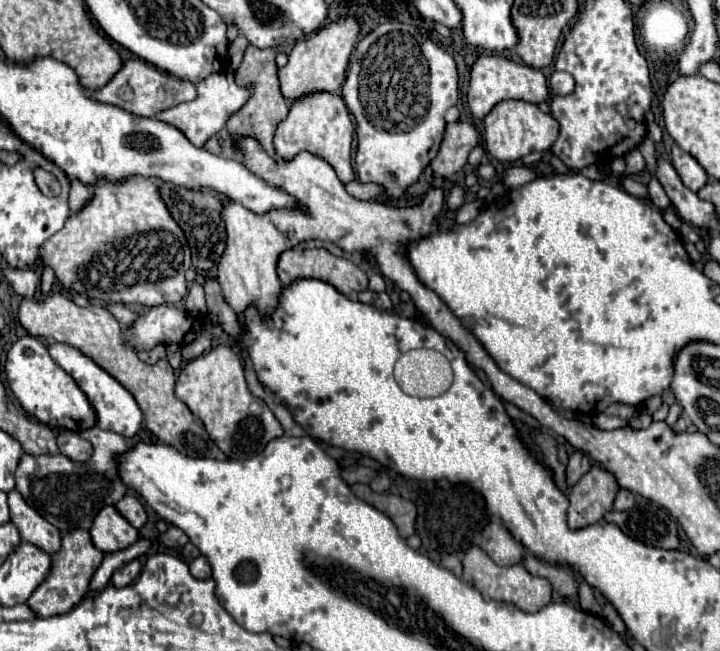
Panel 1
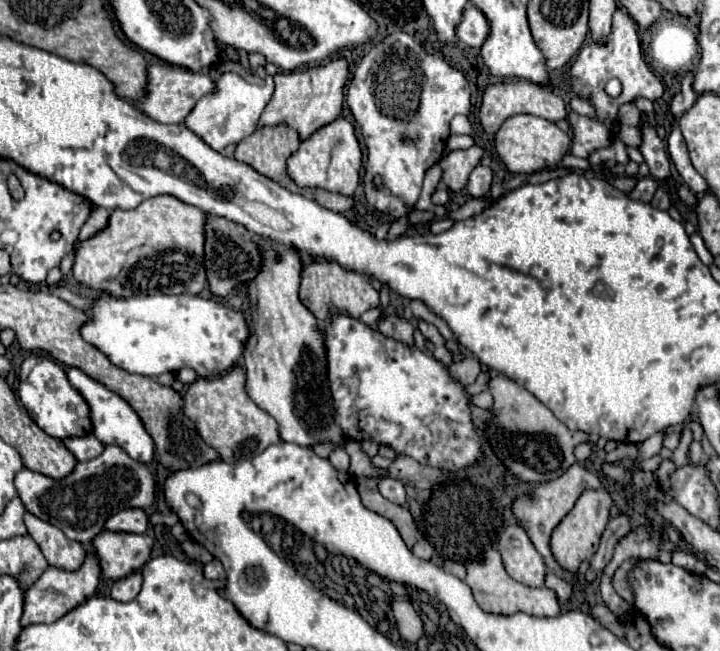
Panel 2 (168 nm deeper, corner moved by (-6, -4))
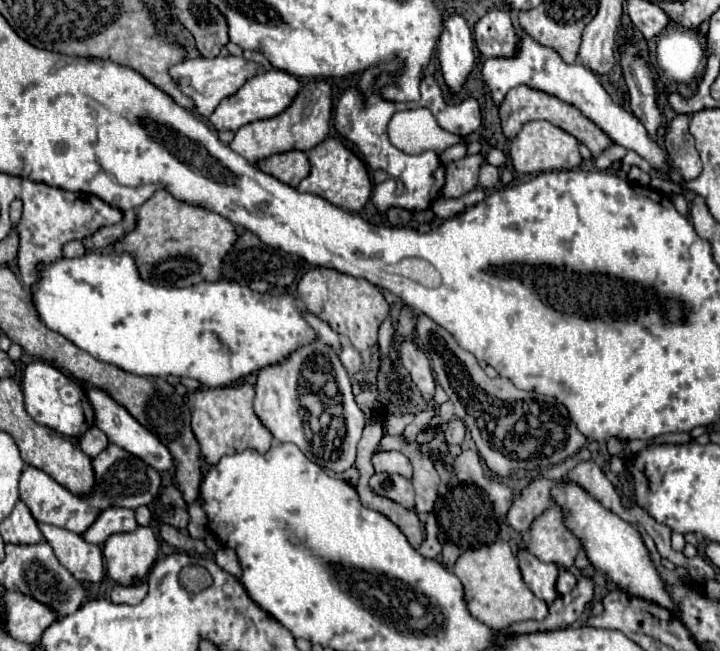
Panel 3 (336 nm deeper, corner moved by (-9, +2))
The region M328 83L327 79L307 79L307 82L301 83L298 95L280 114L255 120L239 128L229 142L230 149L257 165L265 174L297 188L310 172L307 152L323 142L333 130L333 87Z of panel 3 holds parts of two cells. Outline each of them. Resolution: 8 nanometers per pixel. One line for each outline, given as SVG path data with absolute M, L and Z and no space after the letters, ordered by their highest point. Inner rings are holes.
M307 79L307 82L301 83L298 95L280 114L255 120L239 128L233 140L229 142L230 149L253 165L276 153L287 153L289 150L310 151L311 148L323 142L328 137L328 133L333 130L333 87L328 83L327 79Z
M303 150L272 154L259 160L257 168L292 188L297 188L301 180L310 172L307 152Z

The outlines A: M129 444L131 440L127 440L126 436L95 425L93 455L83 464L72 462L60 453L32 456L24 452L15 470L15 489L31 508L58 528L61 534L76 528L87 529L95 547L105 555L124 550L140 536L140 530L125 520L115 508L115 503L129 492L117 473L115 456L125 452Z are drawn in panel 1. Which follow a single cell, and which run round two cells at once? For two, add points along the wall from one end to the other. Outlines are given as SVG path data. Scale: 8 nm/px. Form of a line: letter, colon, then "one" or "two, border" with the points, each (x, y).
A: two, border (114, 505), (105, 505), (94, 516), (88, 530)

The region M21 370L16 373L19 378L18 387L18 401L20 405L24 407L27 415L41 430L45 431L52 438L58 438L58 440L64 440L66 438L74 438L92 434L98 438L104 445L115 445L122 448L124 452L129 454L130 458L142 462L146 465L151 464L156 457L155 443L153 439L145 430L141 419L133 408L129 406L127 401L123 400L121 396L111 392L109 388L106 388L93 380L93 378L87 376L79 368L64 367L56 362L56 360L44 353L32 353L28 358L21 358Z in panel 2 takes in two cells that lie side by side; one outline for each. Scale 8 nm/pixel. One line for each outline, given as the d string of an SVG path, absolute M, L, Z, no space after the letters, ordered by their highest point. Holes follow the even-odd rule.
M32 353L28 358L21 358L20 362L23 364L19 373L16 373L19 378L17 397L29 418L58 440L92 434L89 406L69 383L66 367L44 353Z
M66 367L66 372L71 386L83 396L83 399L89 406L93 435L104 445L115 445L122 448L133 460L146 465L151 464L156 457L155 443L153 443L153 439L149 436L141 419L133 411L133 408L129 406L129 403L123 400L121 396L118 396L118 394L115 394L115 392L111 392L101 382L97 382L97 380L87 376L79 368Z

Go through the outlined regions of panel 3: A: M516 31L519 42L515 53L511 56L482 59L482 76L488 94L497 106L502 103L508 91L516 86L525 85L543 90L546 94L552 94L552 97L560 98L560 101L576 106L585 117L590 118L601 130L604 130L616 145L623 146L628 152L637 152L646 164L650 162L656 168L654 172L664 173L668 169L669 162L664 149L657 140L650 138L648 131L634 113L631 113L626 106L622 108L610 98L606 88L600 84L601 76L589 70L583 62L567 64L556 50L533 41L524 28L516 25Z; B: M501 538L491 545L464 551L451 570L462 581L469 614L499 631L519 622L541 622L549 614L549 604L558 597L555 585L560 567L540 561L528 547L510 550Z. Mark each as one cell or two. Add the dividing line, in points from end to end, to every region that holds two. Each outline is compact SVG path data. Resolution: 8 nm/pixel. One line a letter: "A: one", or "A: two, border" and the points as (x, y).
A: one
B: two, border (516, 550), (514, 555), (523, 581), (535, 595), (548, 604)

